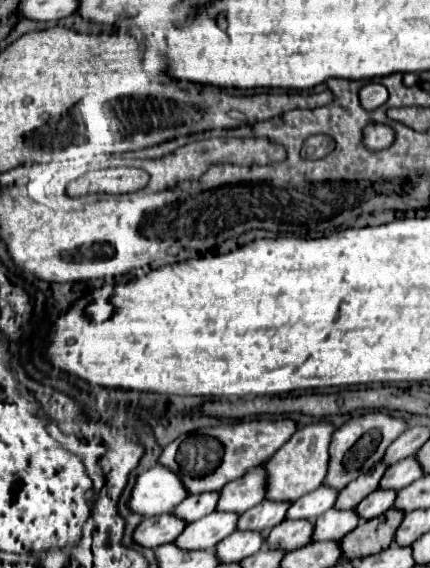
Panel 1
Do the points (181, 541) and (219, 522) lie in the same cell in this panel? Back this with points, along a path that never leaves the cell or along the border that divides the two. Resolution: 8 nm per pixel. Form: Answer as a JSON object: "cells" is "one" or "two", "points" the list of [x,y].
{"cells":"one","points":[[196,536]]}

